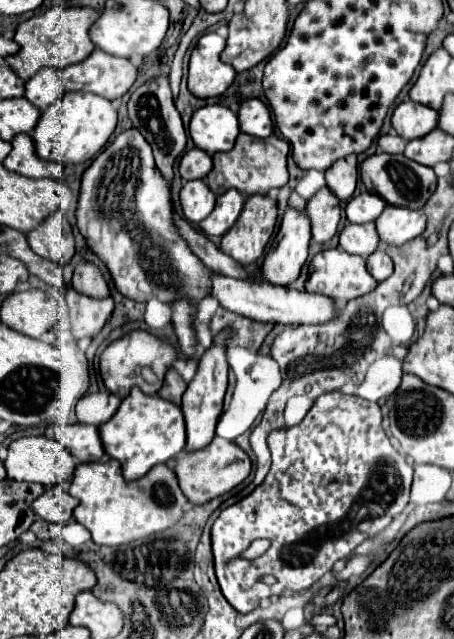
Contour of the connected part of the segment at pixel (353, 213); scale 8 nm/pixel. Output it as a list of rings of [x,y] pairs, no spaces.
[[[360,193],[346,205],[346,217],[350,223],[370,223],[380,217],[386,201],[374,193]]]

